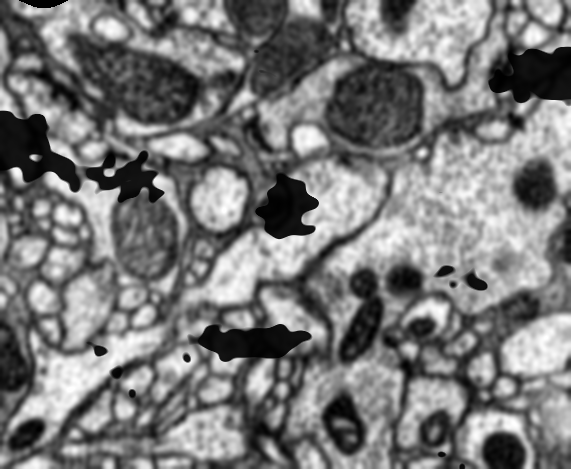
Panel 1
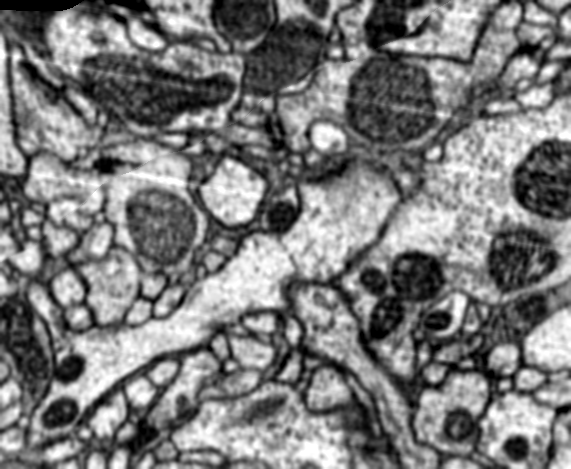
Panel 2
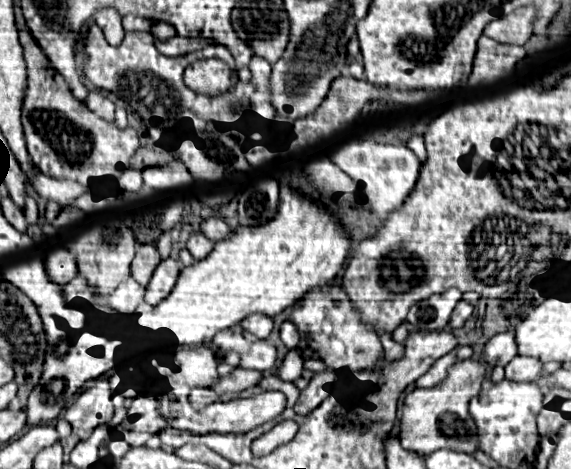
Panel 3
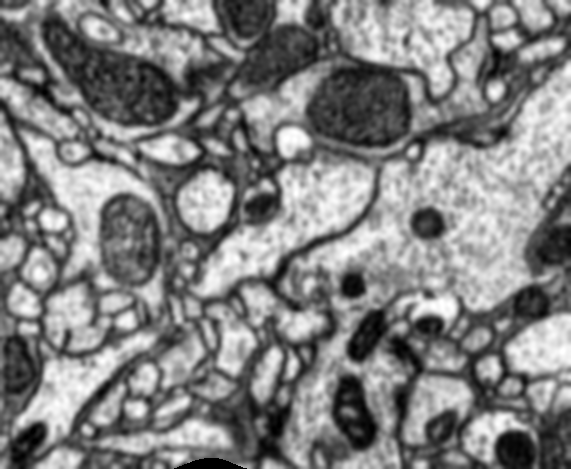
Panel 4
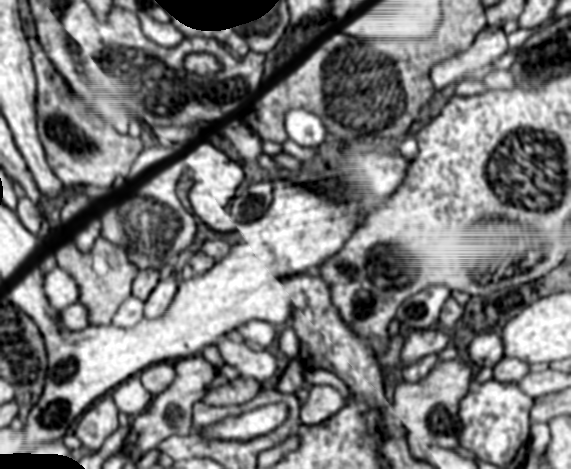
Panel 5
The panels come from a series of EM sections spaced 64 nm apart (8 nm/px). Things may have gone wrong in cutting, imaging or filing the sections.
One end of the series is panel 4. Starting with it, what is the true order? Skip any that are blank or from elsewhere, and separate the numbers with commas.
4, 1, 2, 5, 3

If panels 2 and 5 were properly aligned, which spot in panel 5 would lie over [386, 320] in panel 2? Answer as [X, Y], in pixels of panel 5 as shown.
[360, 309]

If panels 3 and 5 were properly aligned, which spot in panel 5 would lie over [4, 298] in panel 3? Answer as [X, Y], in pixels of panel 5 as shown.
[12, 320]

